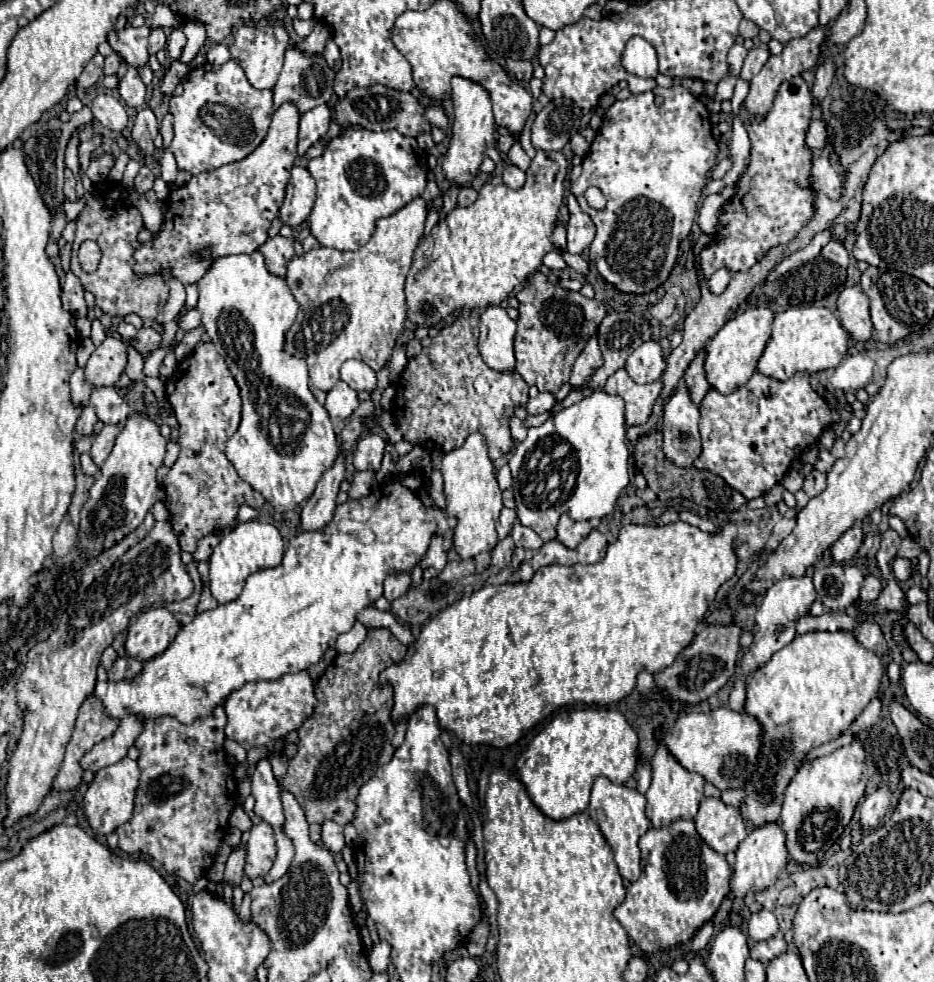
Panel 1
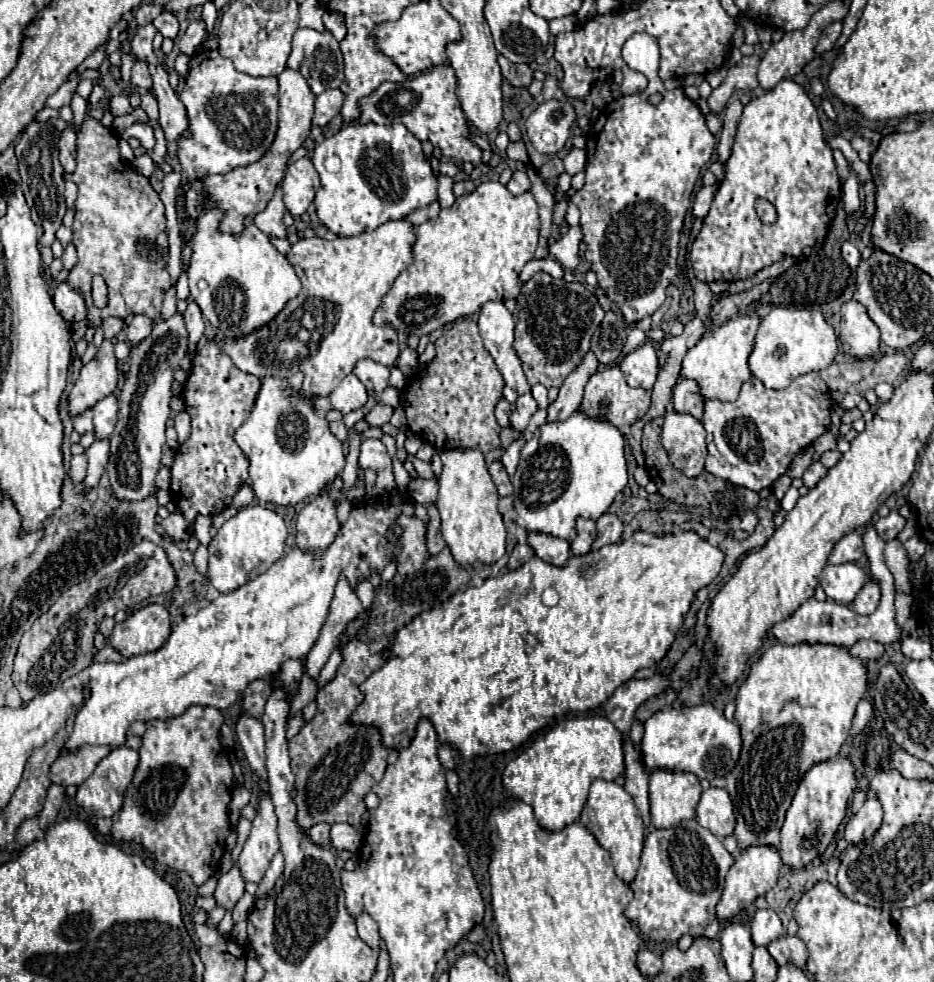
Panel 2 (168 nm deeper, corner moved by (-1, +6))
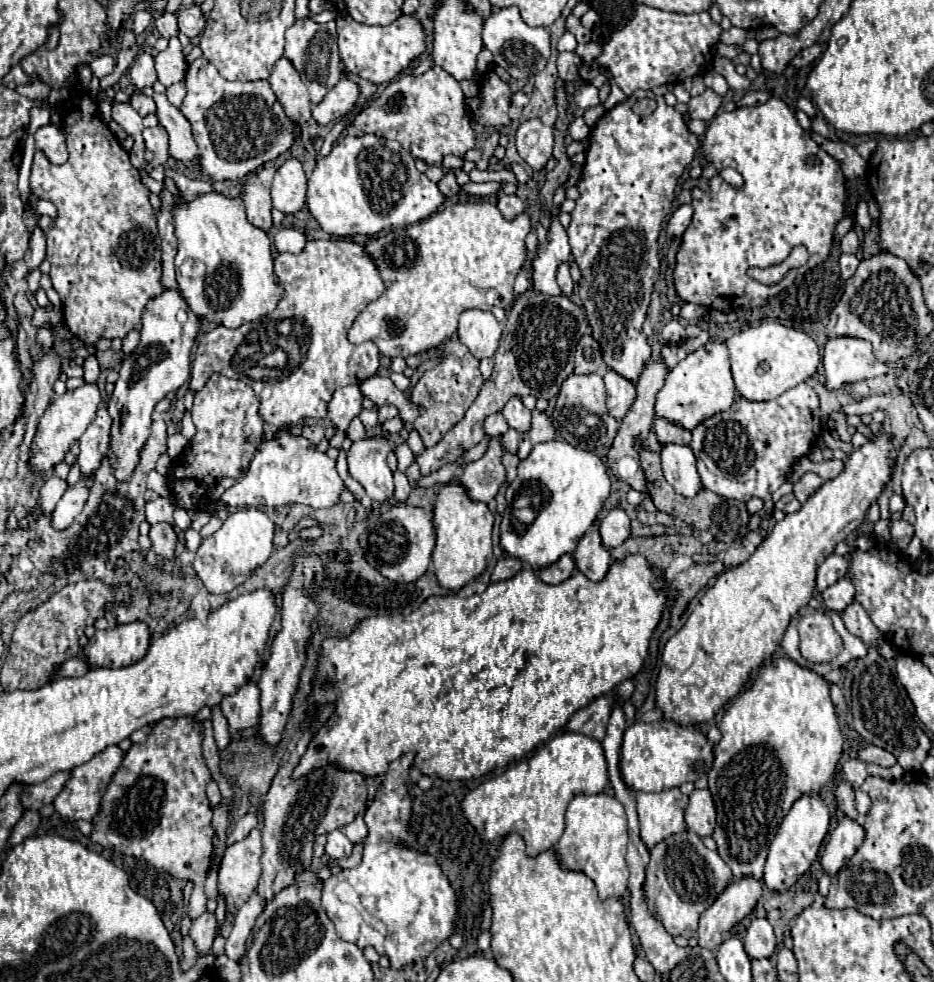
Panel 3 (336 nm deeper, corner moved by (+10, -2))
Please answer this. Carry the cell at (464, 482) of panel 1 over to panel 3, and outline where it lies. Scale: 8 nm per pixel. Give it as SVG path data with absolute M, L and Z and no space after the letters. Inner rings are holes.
M445 483L439 485L435 497L435 527L437 527L437 545L433 551L433 569L435 577L445 589L461 589L475 577L479 577L487 563L491 561L491 531L493 515L485 503L471 501L461 485Z

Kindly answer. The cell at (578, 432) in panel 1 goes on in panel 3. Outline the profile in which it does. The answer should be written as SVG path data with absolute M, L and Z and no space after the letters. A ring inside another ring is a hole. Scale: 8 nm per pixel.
M565 441L537 443L529 457L519 463L517 479L507 487L507 509L503 513L499 527L501 549L511 557L529 563L533 571L541 571L553 565L561 555L575 551L577 539L581 539L581 535L595 523L597 513L603 507L603 501L609 497L609 491L611 481L603 461L597 455L585 449L575 449Z

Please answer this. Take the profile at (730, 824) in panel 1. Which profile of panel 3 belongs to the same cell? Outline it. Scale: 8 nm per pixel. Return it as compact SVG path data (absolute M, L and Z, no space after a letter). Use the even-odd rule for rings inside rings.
M693 789L685 809L685 823L697 835L711 835L715 829L715 805L709 789Z

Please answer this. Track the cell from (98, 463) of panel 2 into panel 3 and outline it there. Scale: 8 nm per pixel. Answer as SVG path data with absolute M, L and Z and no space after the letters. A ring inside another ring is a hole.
M83 479L73 489L67 489L65 495L59 499L59 503L51 515L51 523L57 531L63 531L65 527L69 527L73 523L73 519L83 511L91 485L93 485L91 479Z

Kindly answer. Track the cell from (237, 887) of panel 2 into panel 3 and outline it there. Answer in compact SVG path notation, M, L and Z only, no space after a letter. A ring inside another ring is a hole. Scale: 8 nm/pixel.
M203 913L199 919L193 921L191 925L191 939L195 943L195 949L197 949L197 957L203 957L211 951L211 945L213 945L213 939L215 939L215 915L211 913Z

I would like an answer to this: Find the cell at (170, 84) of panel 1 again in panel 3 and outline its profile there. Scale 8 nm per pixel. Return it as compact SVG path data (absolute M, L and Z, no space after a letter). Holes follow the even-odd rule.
M191 5L191 7L179 11L179 29L189 39L197 37L203 31L203 27L205 27L205 15L199 5Z

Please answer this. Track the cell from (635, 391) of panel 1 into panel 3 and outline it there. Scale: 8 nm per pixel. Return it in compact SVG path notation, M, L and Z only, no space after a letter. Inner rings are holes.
M597 373L569 375L569 379L565 379L565 383L561 385L551 419L553 419L559 439L573 443L573 447L581 447L587 451L595 451L599 447L609 445L619 429L619 421L609 417L609 413L607 413L603 377Z

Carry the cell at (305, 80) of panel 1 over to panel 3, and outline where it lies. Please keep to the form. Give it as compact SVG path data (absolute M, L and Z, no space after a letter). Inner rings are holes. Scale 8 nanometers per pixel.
M311 17L297 19L289 31L287 31L287 43L285 43L285 57L295 65L299 71L305 87L309 89L311 103L317 105L323 101L323 97L339 83L339 49L337 49L337 25L335 21L329 23L315 23Z

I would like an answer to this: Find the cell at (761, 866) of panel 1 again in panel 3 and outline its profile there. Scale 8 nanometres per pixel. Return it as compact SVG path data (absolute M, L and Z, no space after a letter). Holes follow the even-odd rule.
M753 877L735 879L717 897L717 901L701 913L697 939L699 945L715 951L723 943L723 933L749 915L761 897L761 881Z

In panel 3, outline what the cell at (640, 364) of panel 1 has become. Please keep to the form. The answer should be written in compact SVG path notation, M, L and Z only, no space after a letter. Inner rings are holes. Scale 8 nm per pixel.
M615 371L605 373L605 389L607 389L607 409L609 415L615 419L623 419L623 415L629 411L631 403L635 401L635 383L623 379Z

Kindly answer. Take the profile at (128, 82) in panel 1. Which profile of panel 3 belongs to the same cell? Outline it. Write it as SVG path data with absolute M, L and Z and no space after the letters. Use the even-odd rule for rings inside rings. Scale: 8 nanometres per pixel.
M139 53L129 69L131 81L137 89L145 89L151 87L157 81L157 73L155 73L155 59L151 53Z

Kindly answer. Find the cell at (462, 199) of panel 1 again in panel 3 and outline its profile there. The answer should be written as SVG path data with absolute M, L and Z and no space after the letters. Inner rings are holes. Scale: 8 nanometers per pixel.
M447 171L447 173L443 175L443 179L439 181L439 189L441 189L441 193L443 193L447 199L455 199L455 195L459 193L461 187L457 185L453 171Z

